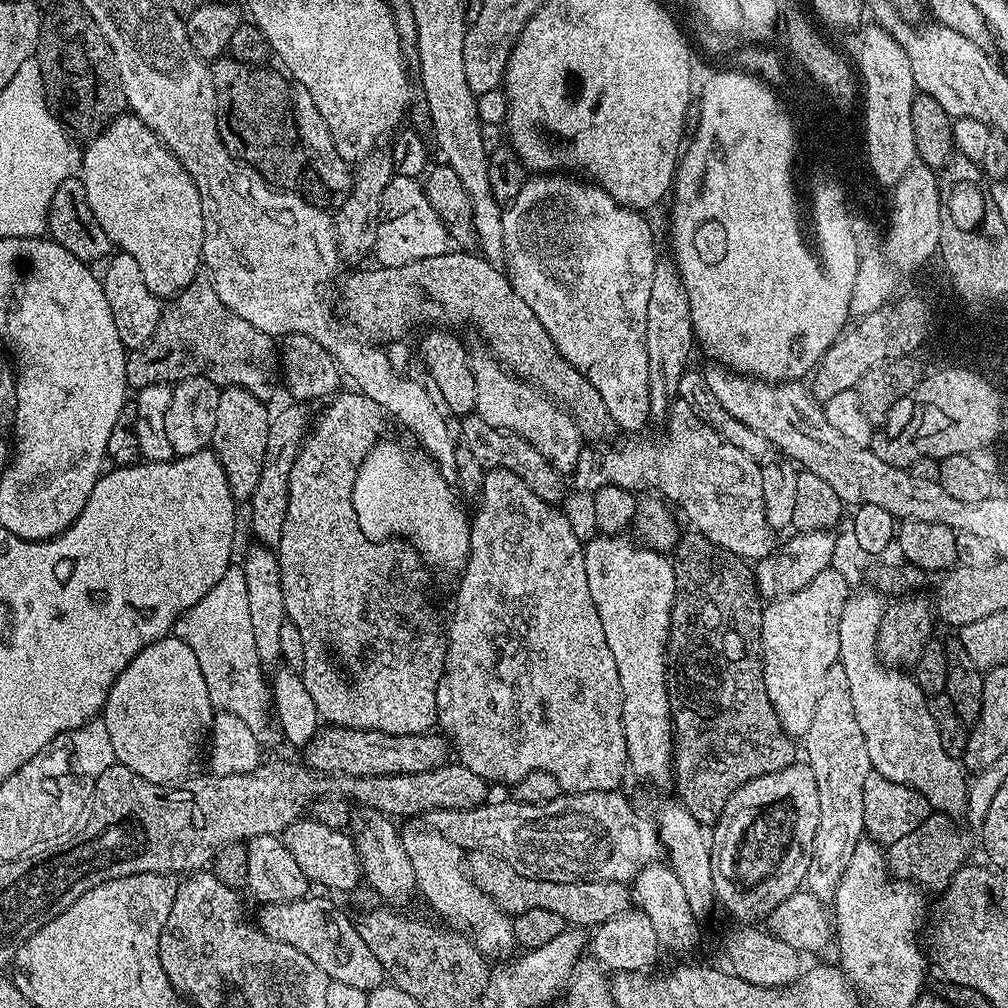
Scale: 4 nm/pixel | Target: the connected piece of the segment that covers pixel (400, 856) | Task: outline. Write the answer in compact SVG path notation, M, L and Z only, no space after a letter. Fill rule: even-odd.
M365 806L359 807L351 815L350 830L358 852L361 871L365 881L384 898L388 900L404 900L411 893L414 894L416 880L410 858L403 846L401 831L391 817L383 812L375 811Z

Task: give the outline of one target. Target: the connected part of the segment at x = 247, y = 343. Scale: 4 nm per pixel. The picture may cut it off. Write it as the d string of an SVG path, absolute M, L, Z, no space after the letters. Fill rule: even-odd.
M204 274L197 275L195 280L161 307L158 326L150 342L133 351L126 362L126 378L129 389L132 390L139 390L151 384L171 385L191 376L205 376L218 386L245 388L250 390L250 394L254 394L254 398L265 402L271 401L271 396L276 392L276 379L278 382L282 376L277 341L258 330L258 326L250 326L246 318L238 318L238 314L229 310L222 298L218 298L211 279Z

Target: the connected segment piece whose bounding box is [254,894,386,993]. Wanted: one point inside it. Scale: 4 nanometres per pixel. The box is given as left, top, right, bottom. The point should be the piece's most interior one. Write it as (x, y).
(327, 936)

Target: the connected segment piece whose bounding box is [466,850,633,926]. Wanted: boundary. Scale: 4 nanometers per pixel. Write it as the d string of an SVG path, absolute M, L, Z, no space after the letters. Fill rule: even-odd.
M476 850L467 857L467 867L477 886L486 895L491 896L501 911L507 914L526 910L554 910L562 914L568 926L599 926L618 914L633 907L630 888L627 883L618 880L595 880L594 882L550 882L518 874L510 862L498 854Z

